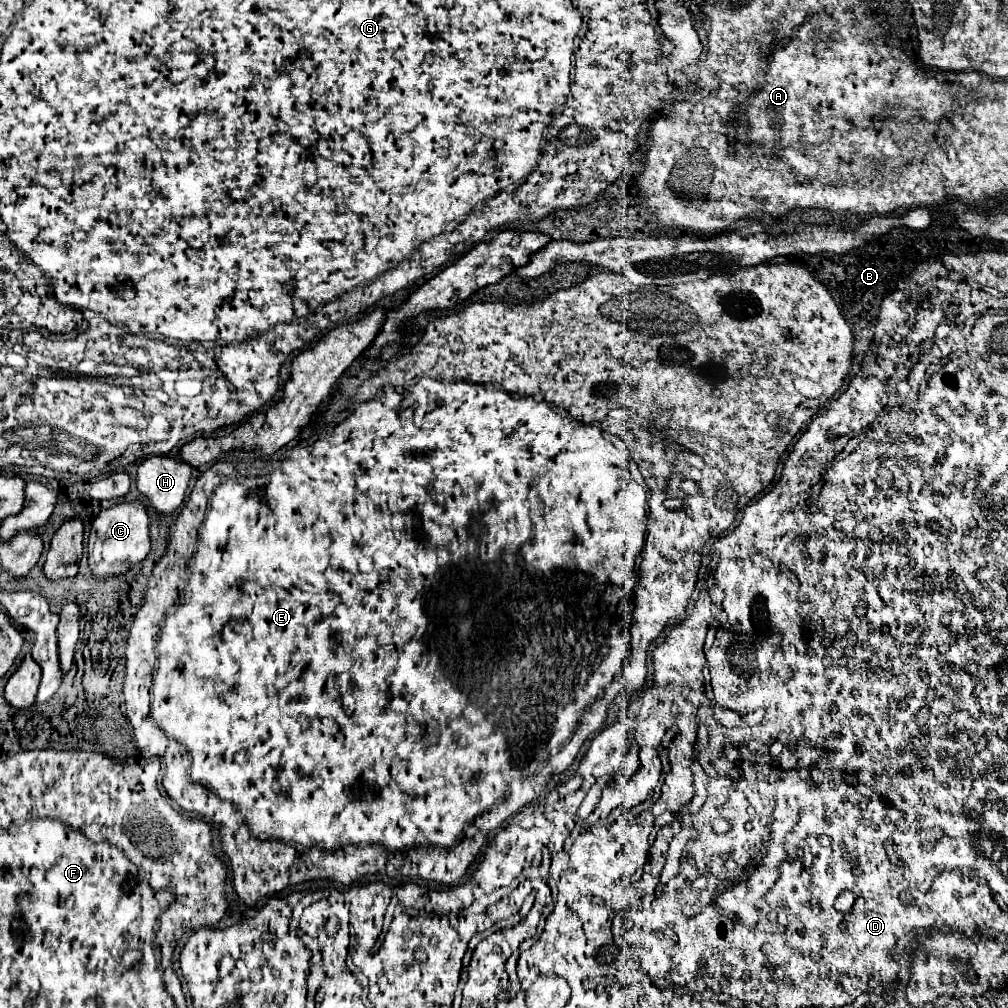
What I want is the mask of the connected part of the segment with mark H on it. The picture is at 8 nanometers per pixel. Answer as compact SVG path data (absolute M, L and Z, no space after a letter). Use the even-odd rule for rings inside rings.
M174 455L174 457L148 457L138 467L138 489L144 495L148 495L150 503L154 505L154 509L158 509L158 513L174 513L184 501L190 477L192 477L192 465L182 461L178 455Z

